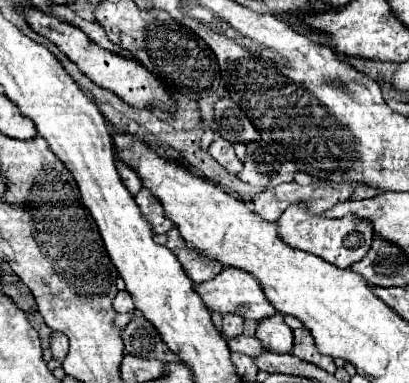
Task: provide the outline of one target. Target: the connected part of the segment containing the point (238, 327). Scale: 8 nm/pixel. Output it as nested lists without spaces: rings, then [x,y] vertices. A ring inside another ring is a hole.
[[[223,315],[223,335],[227,339],[235,339],[243,333],[243,319],[237,315]]]

